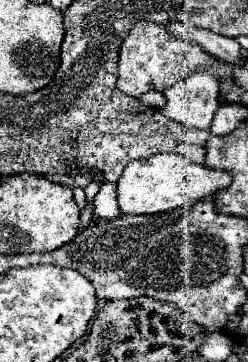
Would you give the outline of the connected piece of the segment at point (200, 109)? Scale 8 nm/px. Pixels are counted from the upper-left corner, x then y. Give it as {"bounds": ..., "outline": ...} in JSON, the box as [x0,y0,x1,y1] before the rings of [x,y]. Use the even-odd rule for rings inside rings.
{"bounds":[162,69,220,129],"outline":[[[198,69],[190,77],[166,89],[164,95],[166,105],[162,113],[176,123],[192,125],[196,129],[208,129],[220,107],[218,81],[212,69]]]}

